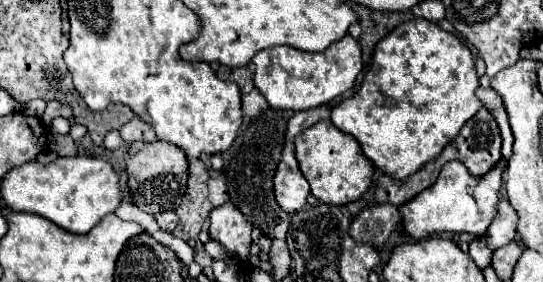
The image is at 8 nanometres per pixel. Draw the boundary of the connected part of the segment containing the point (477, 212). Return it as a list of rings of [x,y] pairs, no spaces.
[[[450,161],[442,167],[438,181],[418,193],[412,201],[400,205],[402,229],[412,239],[422,239],[432,233],[470,233],[482,237],[496,215],[498,191],[502,185],[502,167],[494,167],[484,177],[474,177],[460,161]]]

